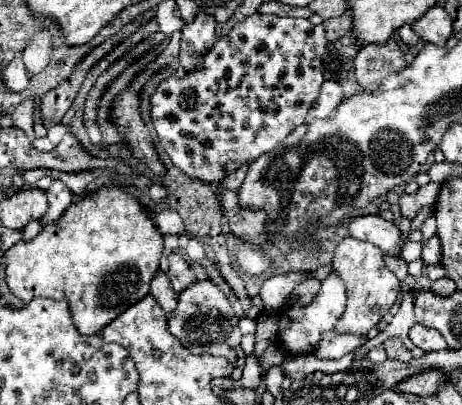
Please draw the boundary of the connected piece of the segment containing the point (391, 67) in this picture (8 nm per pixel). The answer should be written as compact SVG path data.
M394 38L382 46L368 44L354 58L355 77L364 90L378 88L386 76L402 70L404 66L404 52Z

